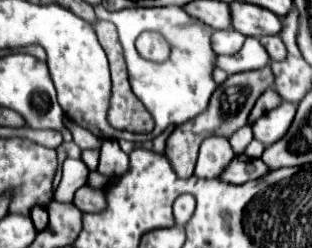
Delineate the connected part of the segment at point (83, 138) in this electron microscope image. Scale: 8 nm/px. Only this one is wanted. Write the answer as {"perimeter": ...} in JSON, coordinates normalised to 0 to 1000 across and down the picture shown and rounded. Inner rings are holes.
{"perimeter":[[[205,476],[205,500],[218,508],[218,524],[237,540],[237,573],[263,597],[263,605],[321,605],[327,589],[327,565],[308,556],[301,540],[288,540],[282,524],[256,516],[256,508],[237,508],[237,492],[224,476]]]}

